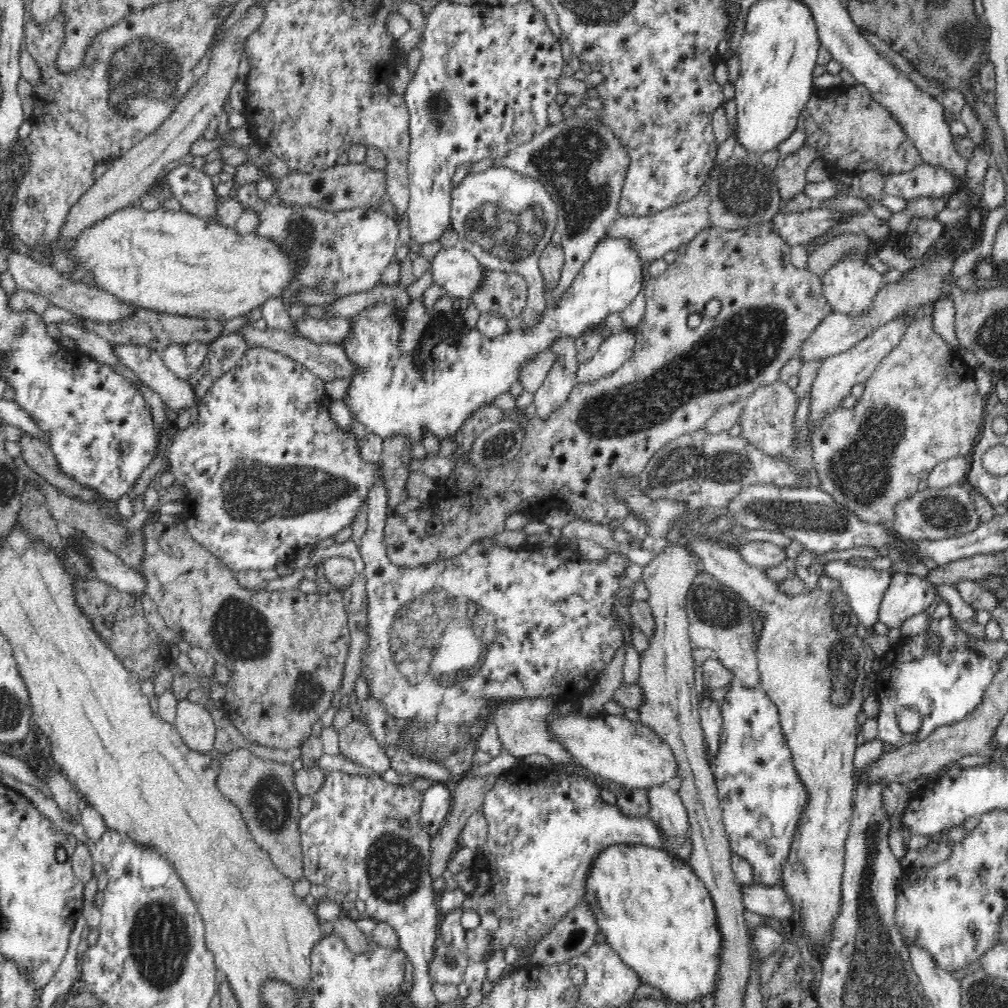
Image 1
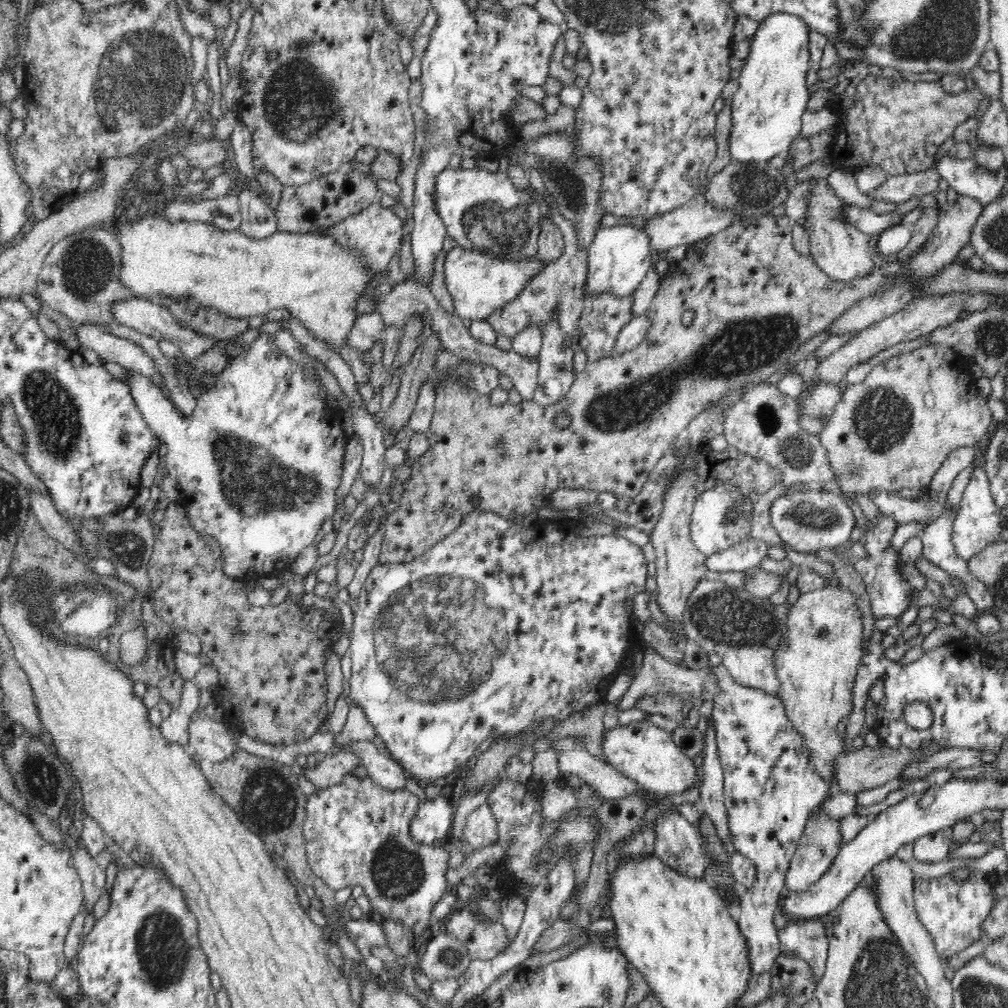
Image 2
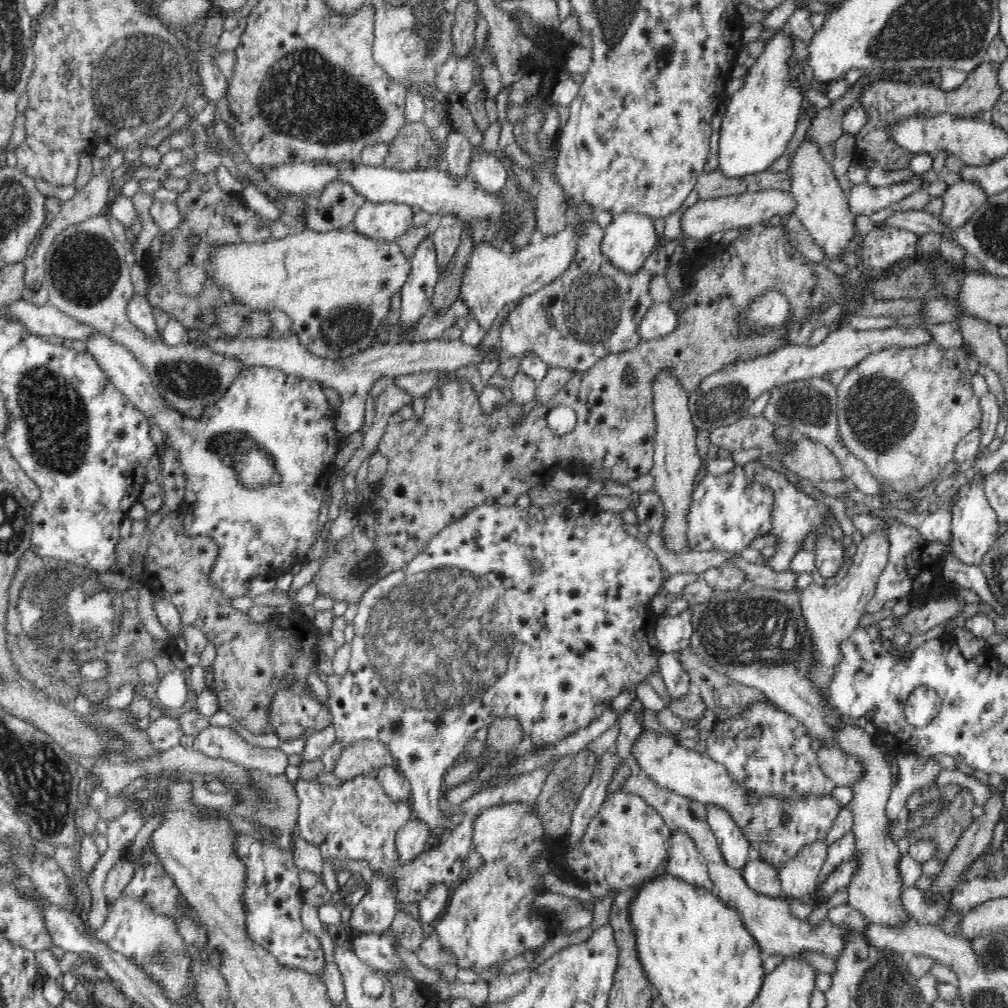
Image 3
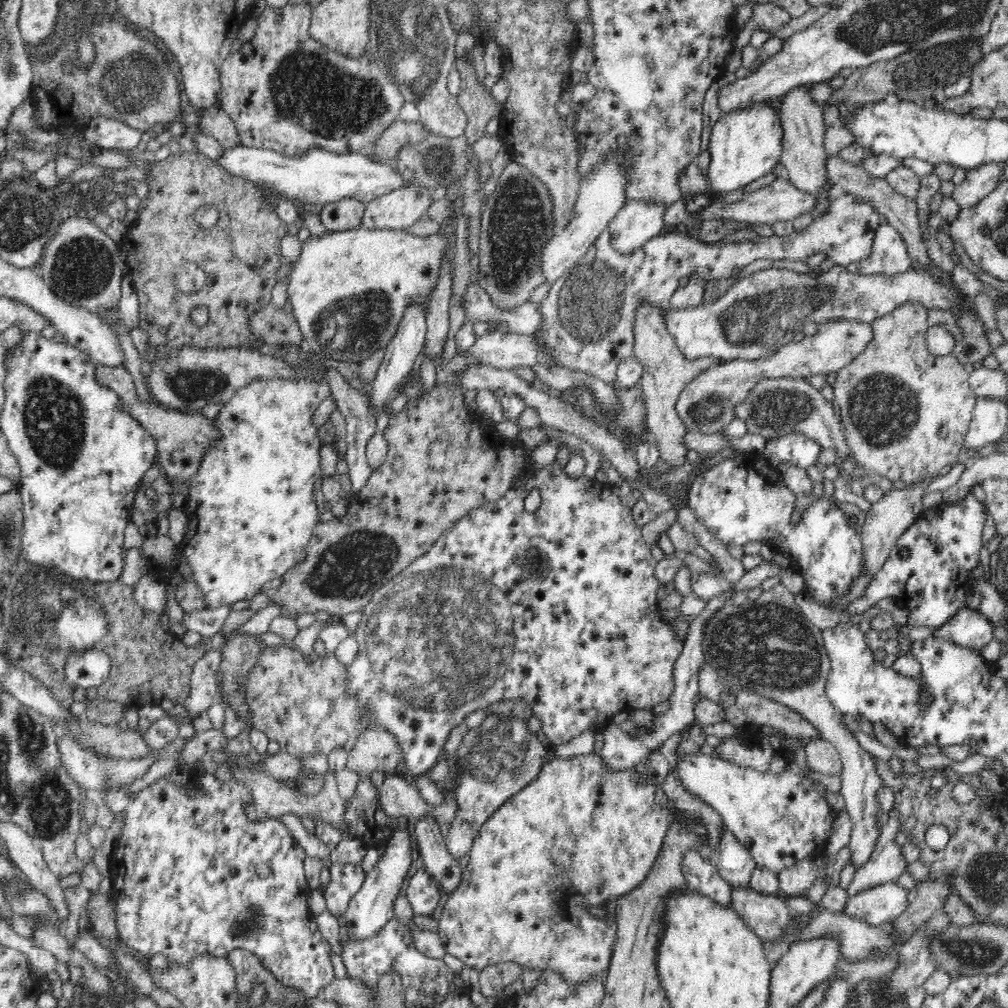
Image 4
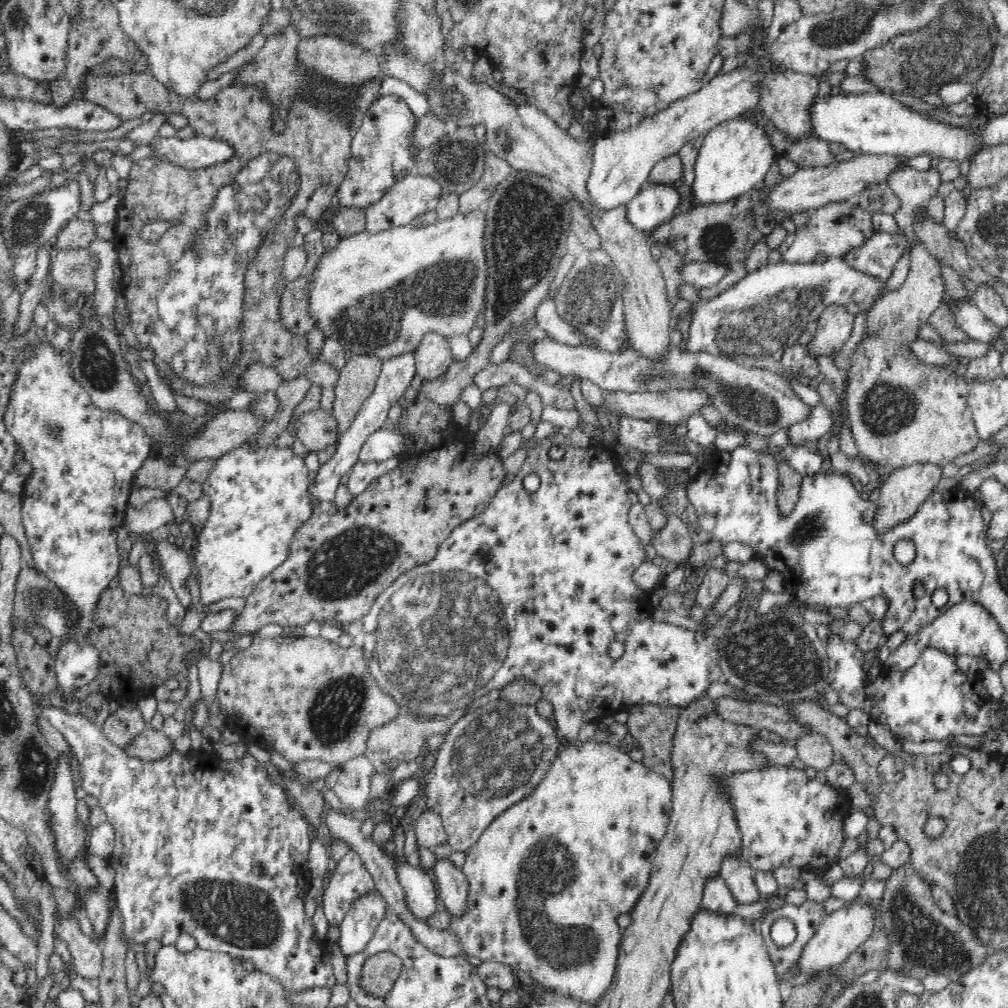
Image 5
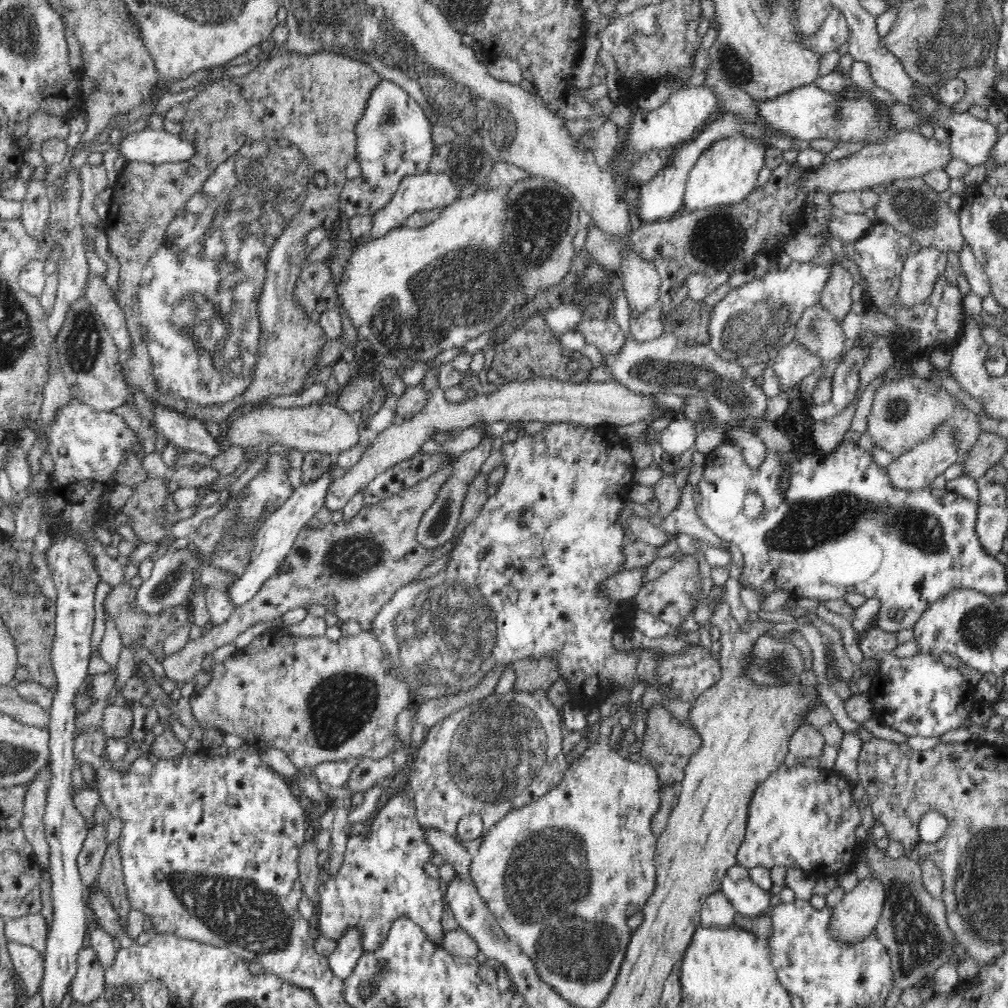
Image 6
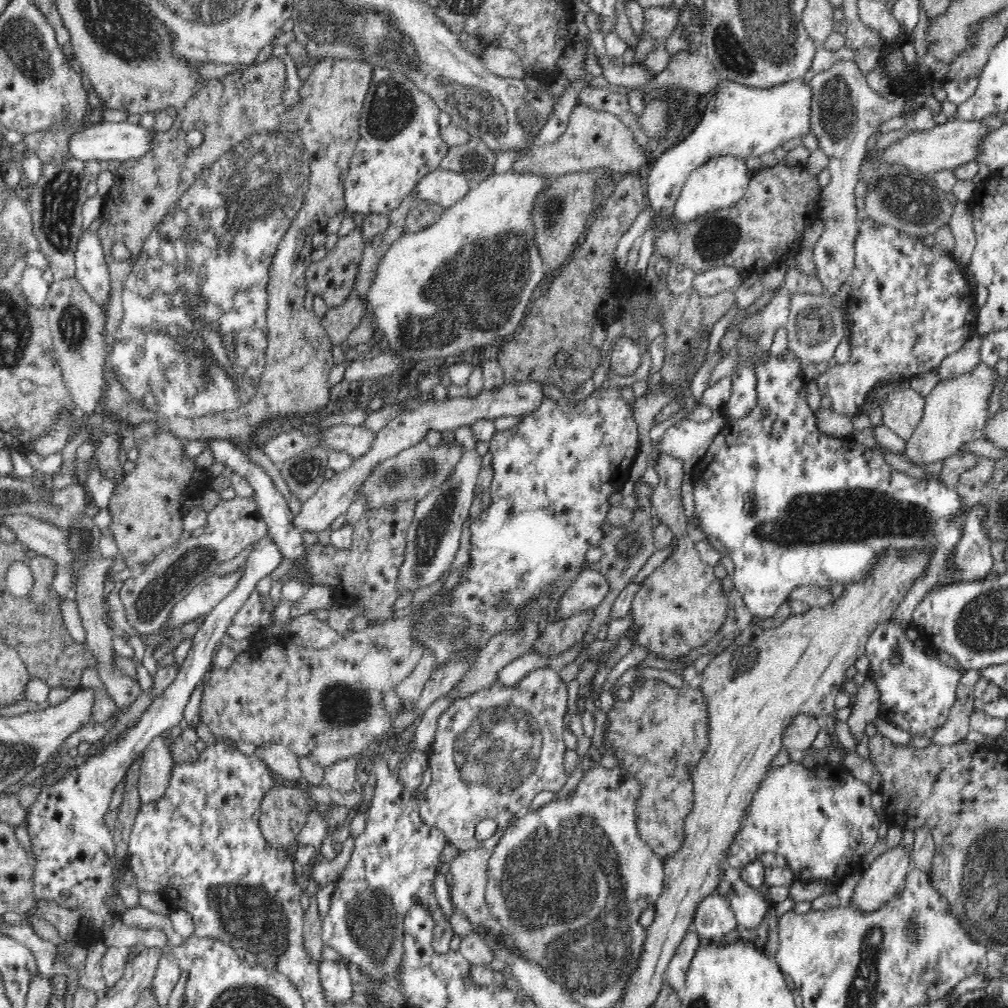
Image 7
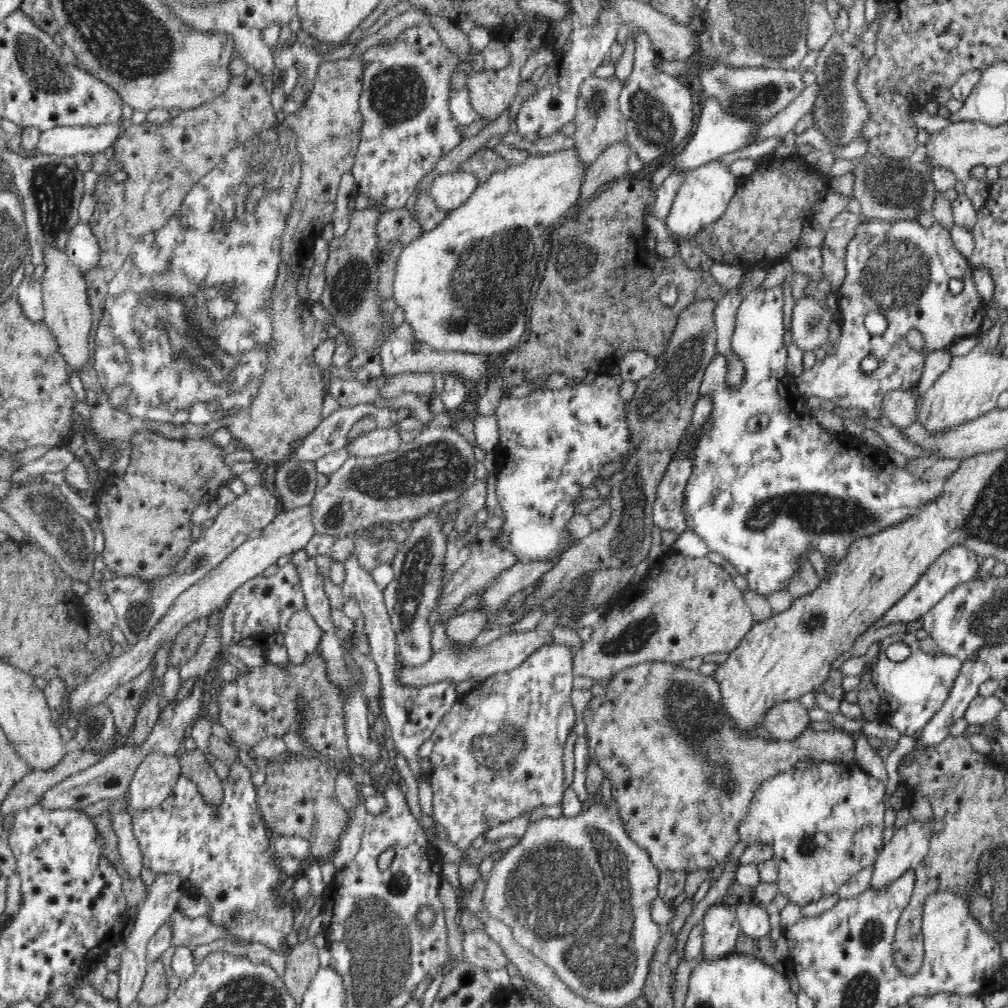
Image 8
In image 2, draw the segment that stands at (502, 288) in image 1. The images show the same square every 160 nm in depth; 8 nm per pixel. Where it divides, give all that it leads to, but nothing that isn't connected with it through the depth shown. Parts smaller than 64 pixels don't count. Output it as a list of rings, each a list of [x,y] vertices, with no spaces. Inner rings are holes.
[[[515,146],[508,148],[505,156],[508,157],[508,170],[506,175],[512,179],[512,182],[518,189],[522,191],[530,191],[534,201],[538,203],[538,208],[543,210],[546,205],[553,205],[551,212],[553,221],[563,234],[564,252],[558,260],[554,260],[546,265],[537,275],[527,280],[522,292],[508,304],[497,308],[487,320],[490,326],[494,328],[494,332],[502,336],[516,337],[517,334],[524,330],[528,325],[536,325],[543,330],[543,326],[547,325],[550,319],[558,319],[560,329],[568,335],[566,346],[572,347],[574,352],[578,349],[584,349],[588,360],[596,361],[604,356],[611,354],[613,346],[620,330],[625,324],[632,319],[633,294],[618,298],[609,292],[602,294],[585,294],[583,286],[587,277],[587,249],[581,248],[576,237],[576,228],[569,220],[566,220],[558,211],[555,198],[545,193],[545,198],[539,201],[538,194],[530,186],[528,181],[529,175],[515,160],[511,160],[515,153]]]

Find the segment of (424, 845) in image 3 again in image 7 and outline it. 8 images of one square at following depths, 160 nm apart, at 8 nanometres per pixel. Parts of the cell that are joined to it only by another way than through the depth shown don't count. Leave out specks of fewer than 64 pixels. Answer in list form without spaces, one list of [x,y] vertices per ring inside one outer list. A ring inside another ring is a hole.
[[[322,961],[319,964],[320,981],[328,1003],[337,1005],[353,996],[347,962]]]

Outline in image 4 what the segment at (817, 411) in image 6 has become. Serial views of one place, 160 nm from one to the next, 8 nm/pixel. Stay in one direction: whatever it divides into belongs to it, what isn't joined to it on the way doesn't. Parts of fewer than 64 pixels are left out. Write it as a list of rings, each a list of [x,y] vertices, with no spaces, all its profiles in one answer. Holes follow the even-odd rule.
[[[794,432],[769,440],[761,456],[772,468],[790,464],[807,469],[817,462],[820,452],[820,443]]]

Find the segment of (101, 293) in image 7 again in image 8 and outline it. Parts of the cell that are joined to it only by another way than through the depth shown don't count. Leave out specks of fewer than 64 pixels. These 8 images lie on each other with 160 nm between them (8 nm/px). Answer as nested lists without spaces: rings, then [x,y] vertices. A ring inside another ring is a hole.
[[[76,222],[76,226],[72,228],[68,240],[66,240],[64,251],[70,262],[75,264],[83,274],[94,270],[100,262],[100,245],[89,223]]]

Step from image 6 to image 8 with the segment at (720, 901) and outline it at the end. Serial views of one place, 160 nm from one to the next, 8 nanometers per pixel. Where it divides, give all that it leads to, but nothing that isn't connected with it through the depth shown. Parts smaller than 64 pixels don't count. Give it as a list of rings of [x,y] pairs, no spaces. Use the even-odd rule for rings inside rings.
[[[732,902],[714,903],[706,910],[704,925],[704,960],[720,960],[734,953],[736,940],[740,936],[740,926],[735,905]]]

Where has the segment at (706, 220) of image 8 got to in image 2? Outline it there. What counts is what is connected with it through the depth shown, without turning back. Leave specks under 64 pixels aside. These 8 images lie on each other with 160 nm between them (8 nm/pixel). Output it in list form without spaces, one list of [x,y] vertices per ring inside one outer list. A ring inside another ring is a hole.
[[[772,14],[758,23],[750,52],[738,80],[738,91],[732,100],[732,128],[729,136],[731,160],[751,163],[766,162],[774,156],[786,154],[792,141],[801,134],[802,115],[808,108],[813,89],[807,86],[806,73],[810,62],[808,49],[809,27],[804,20],[792,14]]]

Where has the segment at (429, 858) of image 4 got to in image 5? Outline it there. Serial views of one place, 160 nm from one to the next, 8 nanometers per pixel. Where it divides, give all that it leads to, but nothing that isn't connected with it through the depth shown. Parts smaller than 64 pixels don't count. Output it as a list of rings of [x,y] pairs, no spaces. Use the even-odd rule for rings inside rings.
[[[447,857],[438,859],[430,873],[447,911],[457,918],[464,916],[468,910],[466,899],[469,895],[469,882],[463,869],[456,867]]]

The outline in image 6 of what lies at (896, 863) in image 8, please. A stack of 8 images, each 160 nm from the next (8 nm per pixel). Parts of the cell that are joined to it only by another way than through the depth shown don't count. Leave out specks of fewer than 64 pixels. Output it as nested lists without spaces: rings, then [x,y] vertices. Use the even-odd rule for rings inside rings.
[[[874,874],[871,879],[863,879],[856,884],[849,893],[844,893],[843,899],[830,908],[832,910],[832,918],[830,918],[830,937],[836,939],[838,943],[844,945],[854,945],[866,941],[876,929],[878,922],[882,916],[886,893],[884,886]]]

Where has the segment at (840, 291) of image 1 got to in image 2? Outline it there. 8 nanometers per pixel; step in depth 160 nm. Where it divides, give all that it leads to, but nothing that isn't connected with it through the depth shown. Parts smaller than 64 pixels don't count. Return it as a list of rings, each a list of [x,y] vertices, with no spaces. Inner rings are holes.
[[[817,180],[810,190],[806,218],[806,232],[810,238],[810,252],[815,263],[836,282],[852,282],[872,274],[873,255],[868,247],[870,236],[863,234],[843,220],[843,208],[848,205],[835,195],[826,180]]]

